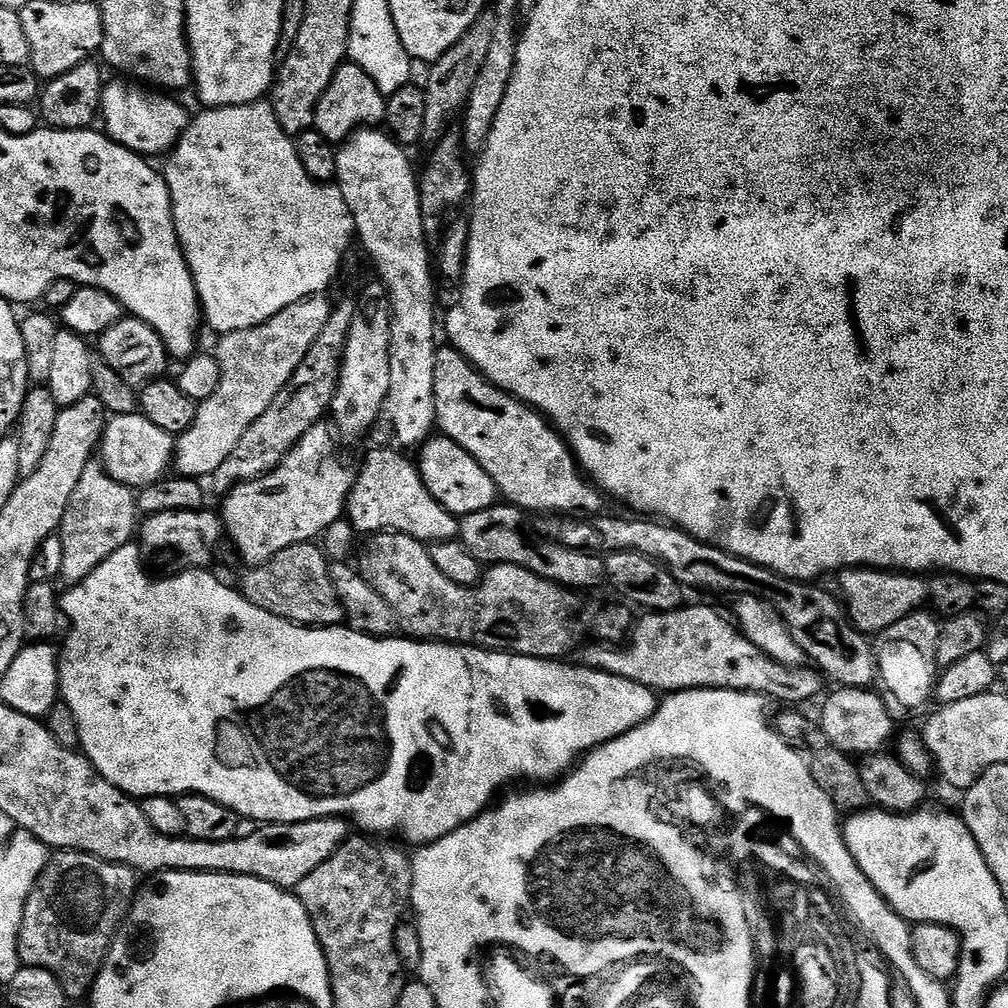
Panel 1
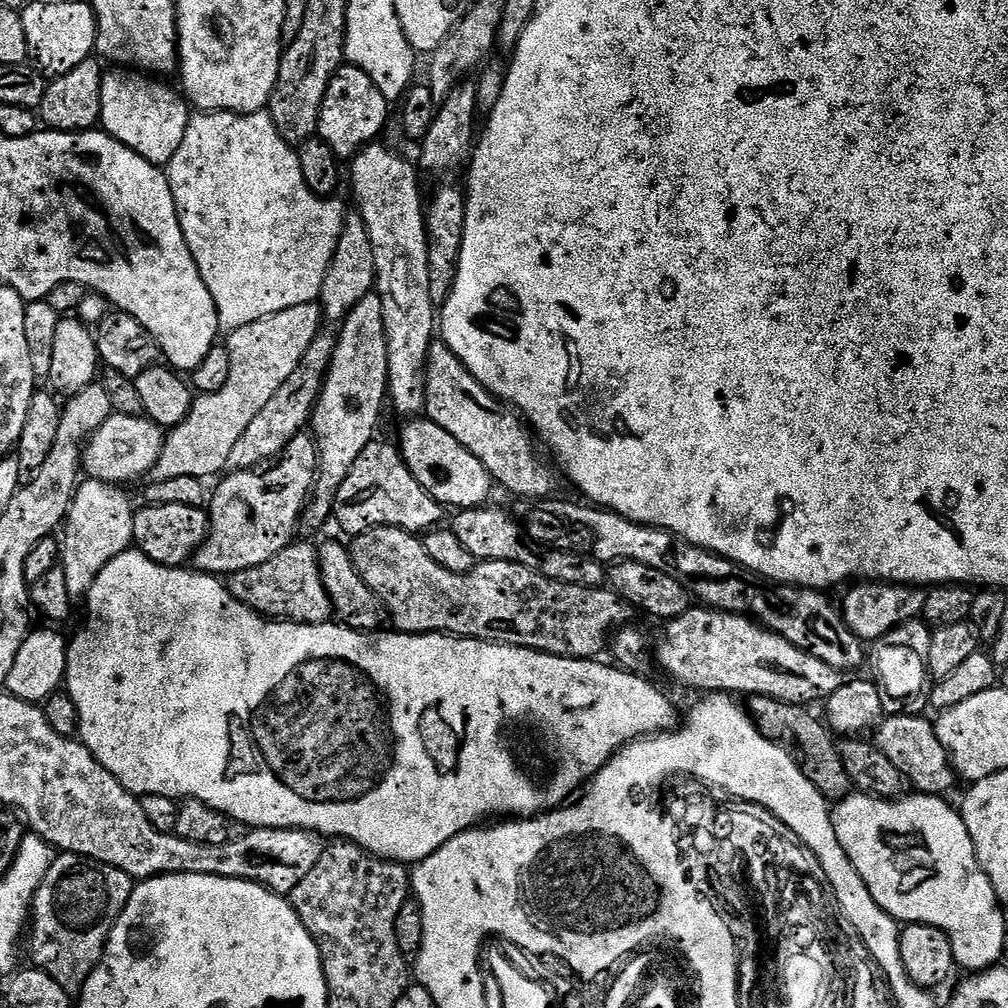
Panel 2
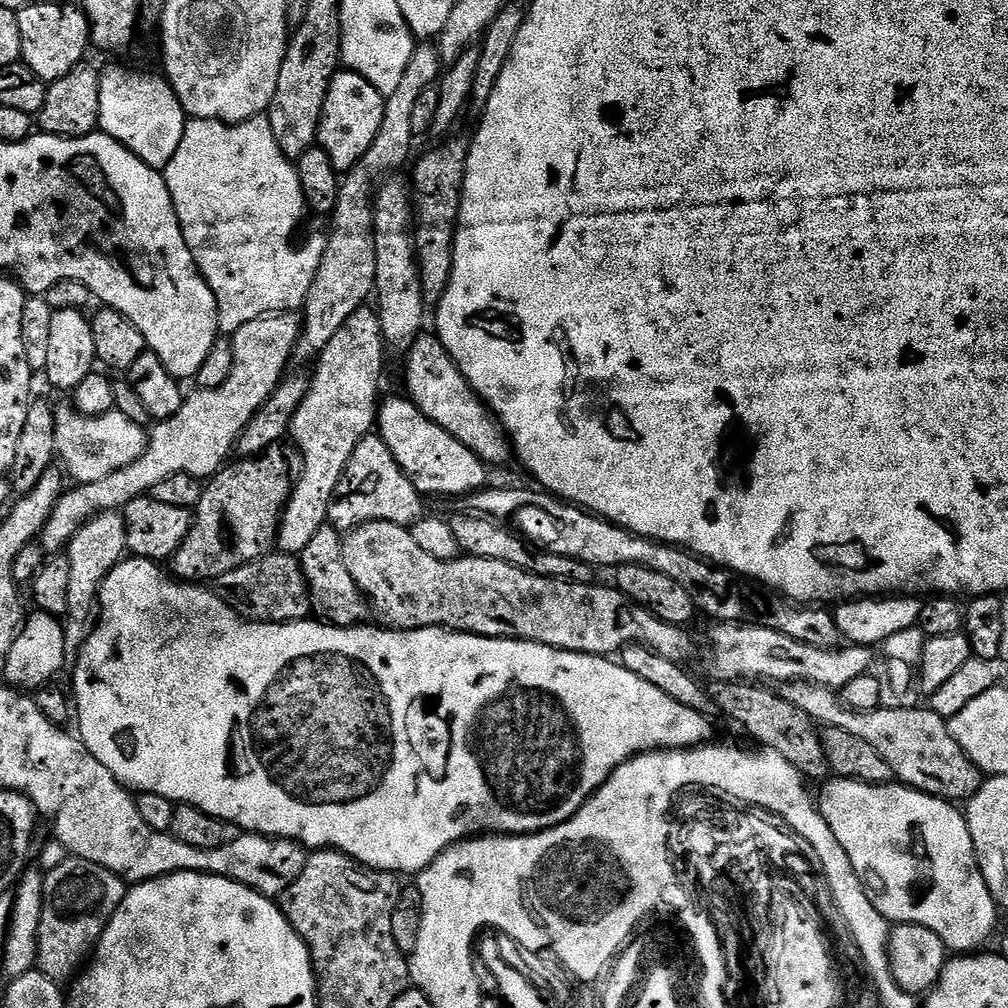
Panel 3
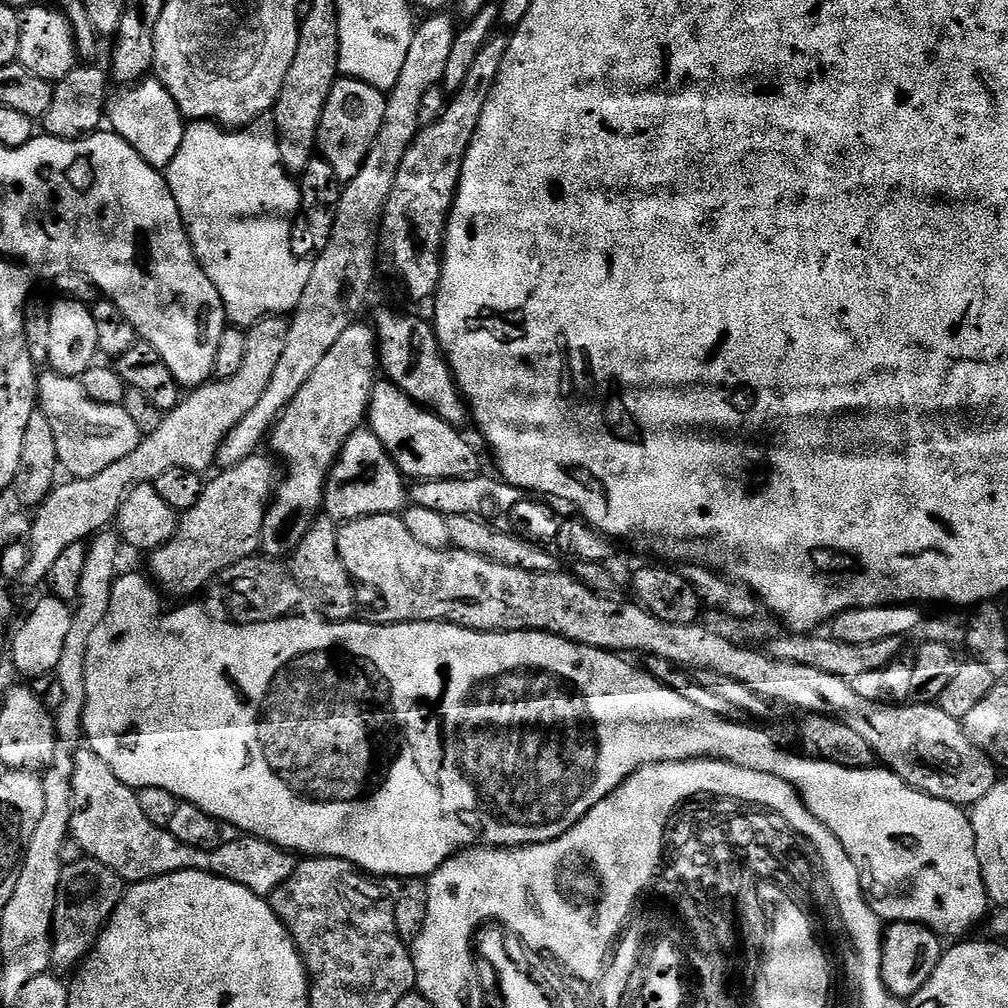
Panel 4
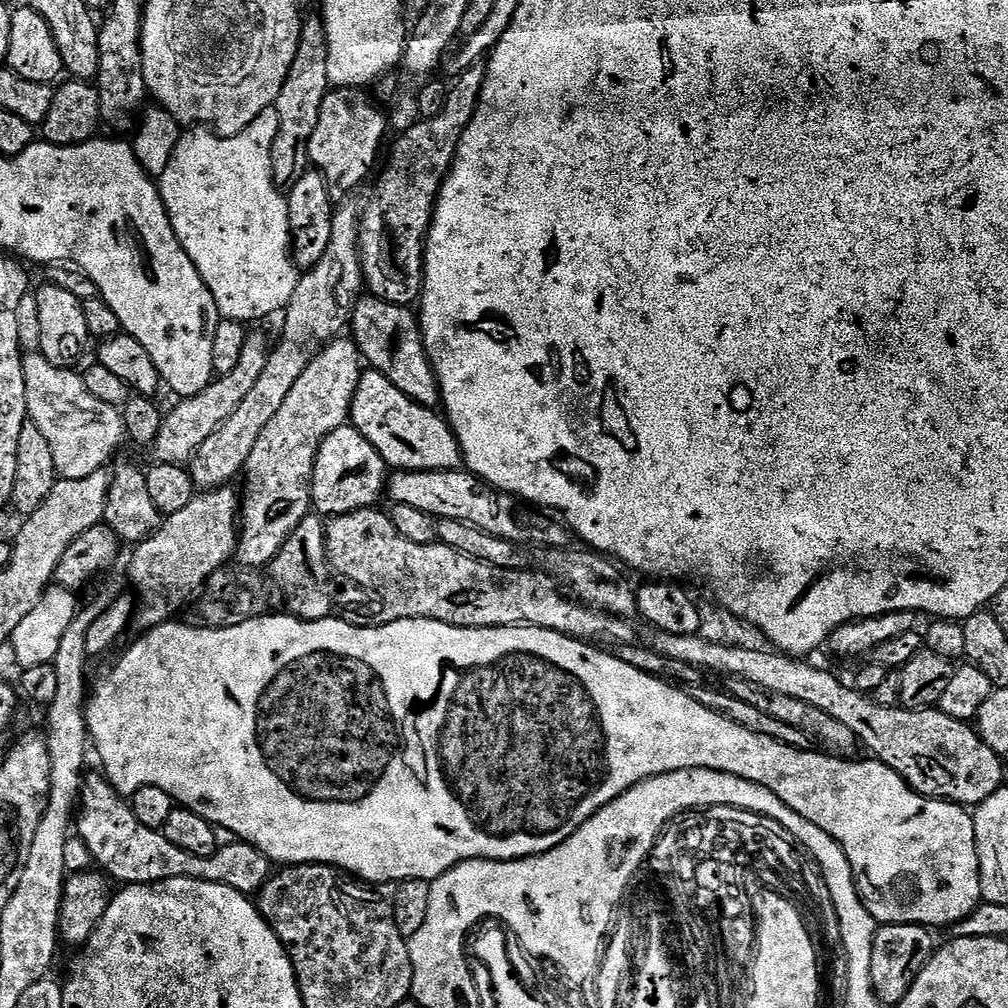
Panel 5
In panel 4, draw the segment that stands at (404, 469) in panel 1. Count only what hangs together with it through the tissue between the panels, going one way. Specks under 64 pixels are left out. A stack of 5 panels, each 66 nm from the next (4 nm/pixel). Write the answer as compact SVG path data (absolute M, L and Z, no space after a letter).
M357 428L342 446L324 487L323 515L337 522L367 516L390 516L403 513L406 507L406 480L400 475L390 454L378 442L371 428Z

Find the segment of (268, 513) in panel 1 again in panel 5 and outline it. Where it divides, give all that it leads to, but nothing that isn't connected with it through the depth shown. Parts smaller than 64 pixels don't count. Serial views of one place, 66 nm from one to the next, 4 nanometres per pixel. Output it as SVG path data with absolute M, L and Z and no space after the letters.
M225 486L201 491L183 510L178 510L178 514L163 517L158 531L131 549L132 561L128 564L128 576L132 579L131 591L136 603L134 624L140 630L157 628L159 624L169 623L173 618L179 617L176 615L199 597L212 575L235 557L238 521L242 516L242 496L234 489L235 487Z

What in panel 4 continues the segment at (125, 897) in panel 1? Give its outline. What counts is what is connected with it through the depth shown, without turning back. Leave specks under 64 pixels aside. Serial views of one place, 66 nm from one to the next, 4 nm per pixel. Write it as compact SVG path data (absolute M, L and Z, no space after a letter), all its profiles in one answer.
M82 858L74 866L61 867L52 919L52 968L57 973L71 973L84 963L125 891L125 881L97 860Z

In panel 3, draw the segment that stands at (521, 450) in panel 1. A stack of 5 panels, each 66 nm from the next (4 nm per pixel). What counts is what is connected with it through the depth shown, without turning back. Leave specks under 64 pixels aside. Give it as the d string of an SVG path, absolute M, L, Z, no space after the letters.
M421 334L410 345L412 353L404 364L404 380L408 383L407 399L415 404L430 422L442 426L446 434L458 438L485 465L504 464L510 460L510 441L500 426L499 420L488 410L488 405L480 399L470 382L460 372L454 358L442 346L439 336Z

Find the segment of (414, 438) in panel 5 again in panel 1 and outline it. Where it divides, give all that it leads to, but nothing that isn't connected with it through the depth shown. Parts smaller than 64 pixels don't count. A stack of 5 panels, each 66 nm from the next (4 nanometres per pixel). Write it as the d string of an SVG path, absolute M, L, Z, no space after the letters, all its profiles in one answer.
M443 434L431 437L419 449L418 467L420 477L424 479L425 486L430 494L447 512L451 512L457 518L463 518L474 514L478 510L486 510L493 507L498 500L496 483L482 470L482 466L462 446L458 446L453 440Z

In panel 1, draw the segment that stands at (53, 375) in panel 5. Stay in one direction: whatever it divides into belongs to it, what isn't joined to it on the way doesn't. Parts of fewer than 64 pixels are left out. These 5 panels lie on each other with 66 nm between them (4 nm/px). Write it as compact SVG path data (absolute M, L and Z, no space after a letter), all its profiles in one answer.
M126 414L112 416L105 424L98 456L106 471L118 482L122 482L127 488L139 490L147 484L164 479L173 467L177 448L174 437L166 430L158 430L158 426L154 426L154 422L147 420L143 414Z

